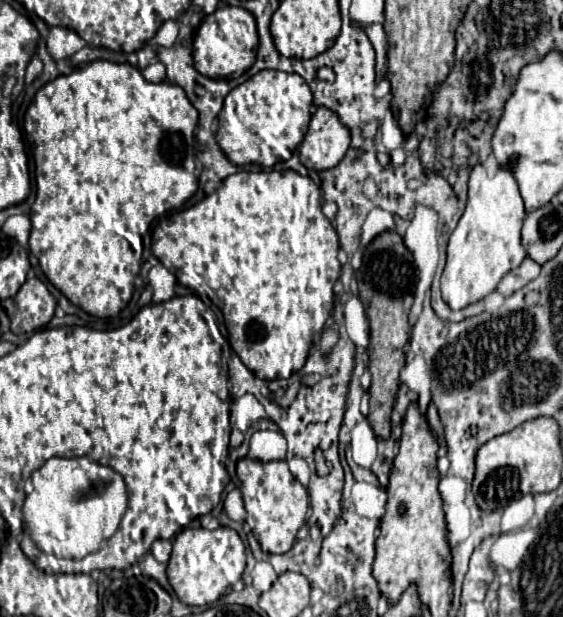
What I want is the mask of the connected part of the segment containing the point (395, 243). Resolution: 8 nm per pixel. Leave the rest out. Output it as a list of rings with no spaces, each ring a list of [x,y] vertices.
[[[386,231],[378,235],[364,251],[362,267],[356,271],[358,281],[358,297],[366,307],[366,315],[370,319],[370,373],[372,373],[372,385],[370,385],[370,413],[368,421],[374,429],[374,433],[380,439],[390,437],[390,415],[396,401],[396,393],[400,387],[400,369],[404,367],[406,355],[404,345],[410,339],[410,307],[414,301],[412,289],[416,287],[416,267],[412,253],[404,245],[402,237],[396,231]]]

